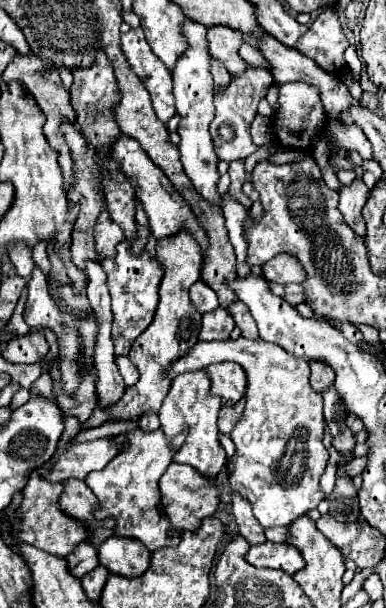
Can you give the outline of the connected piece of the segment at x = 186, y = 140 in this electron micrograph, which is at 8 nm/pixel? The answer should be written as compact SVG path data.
M185 17L185 21L181 23L181 31L189 45L185 55L181 55L177 59L177 65L173 67L173 95L177 103L177 113L181 115L181 123L177 129L177 133L181 135L181 143L179 143L181 161L193 187L205 199L221 203L221 195L215 191L215 185L219 181L219 173L217 173L219 159L215 155L211 135L209 135L209 125L215 117L215 109L213 109L213 77L209 73L211 53L209 53L209 41L207 41L207 27Z

